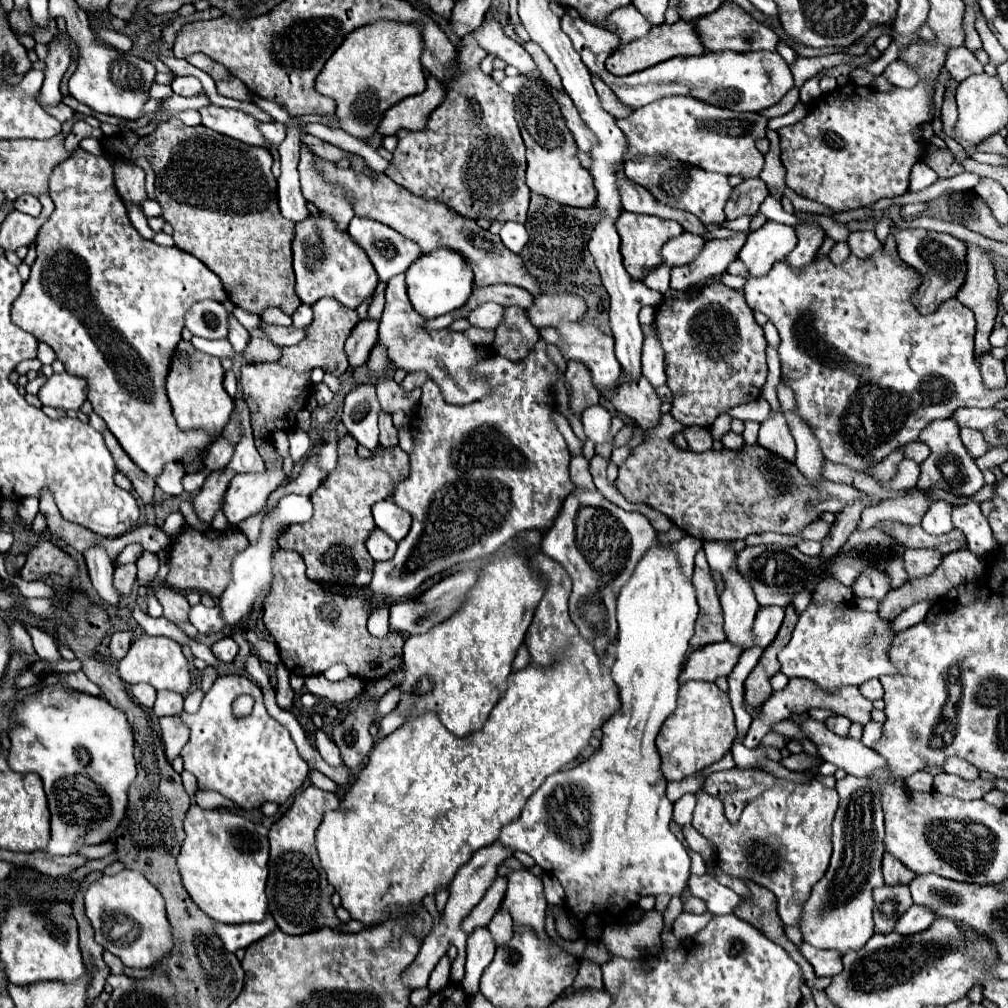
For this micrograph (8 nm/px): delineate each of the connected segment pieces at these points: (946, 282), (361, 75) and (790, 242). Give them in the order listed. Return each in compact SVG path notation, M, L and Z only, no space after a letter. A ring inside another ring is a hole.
M895 227L893 235L895 235L899 257L923 275L927 287L935 289L935 303L937 305L957 295L959 287L963 285L965 271L967 271L965 269L965 243L963 241L959 241L947 233L913 229L913 227L907 227L907 229Z
M377 19L377 23L369 23L347 35L319 73L315 89L337 101L335 113L343 131L357 139L367 139L377 131L377 125L389 107L405 97L425 91L421 51L421 23Z
M767 221L761 229L753 231L745 243L745 247L739 251L739 259L745 263L747 279L757 279L761 275L767 275L775 261L781 261L793 251L797 245L797 237L793 227Z

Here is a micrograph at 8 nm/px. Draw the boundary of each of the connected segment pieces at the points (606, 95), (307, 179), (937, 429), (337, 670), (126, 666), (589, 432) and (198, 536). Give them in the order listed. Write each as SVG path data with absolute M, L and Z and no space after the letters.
M593 75L593 87L595 91L597 91L601 103L603 103L603 109L605 109L607 113L611 113L615 119L623 119L623 117L627 117L627 115L633 113L633 109L631 109L629 105L623 105L623 103L617 99L617 95L611 91L611 87L605 85L605 81L599 79L597 75Z
M301 149L301 161L299 161L299 175L301 175L301 193L303 197L313 203L321 213L329 215L339 231L347 231L349 221L353 219L353 207L349 199L339 191L333 189L325 179L317 173L315 161L317 159L309 149Z
M953 419L933 421L919 435L919 441L923 441L923 443L929 445L931 455L921 465L921 477L919 477L917 487L921 487L921 489L929 489L929 487L931 489L941 489L941 491L953 493L957 497L973 497L985 485L983 473L975 465L975 459L963 447L961 437L959 437L959 425Z
M337 663L337 665L329 667L323 675L325 675L329 681L341 681L341 679L347 679L347 677L349 677L349 669L347 669L343 663Z
M141 635L137 641L133 641L129 653L119 661L119 677L129 683L149 683L157 691L167 689L167 691L177 691L177 693L187 693L191 687L191 671L189 663L181 651L181 645L175 643L169 637L151 637L151 635Z
M601 405L587 407L581 415L581 421L583 421L583 429L585 429L587 439L591 439L595 445L611 441L611 431L609 431L611 419L609 419L609 413L605 407L601 407Z
M187 529L169 547L169 553L167 553L169 575L165 583L167 587L175 591L199 591L199 593L209 593L211 597L219 599L231 581L231 571L229 571L231 559L235 557L235 553L243 551L247 545L249 545L249 539L239 529L229 529L217 539L211 539L197 529Z

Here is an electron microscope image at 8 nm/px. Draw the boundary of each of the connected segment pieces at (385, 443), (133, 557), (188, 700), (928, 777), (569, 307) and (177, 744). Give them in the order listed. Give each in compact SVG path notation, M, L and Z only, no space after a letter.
M381 411L381 415L379 415L379 429L381 429L379 445L381 447L393 447L397 443L397 431L395 431L395 425L391 421L391 415L385 411Z
M139 543L129 545L125 551L121 551L121 555L117 557L117 565L125 565L125 563L135 563L143 553L143 547Z
M197 689L191 692L184 699L184 711L188 713L197 712L200 707L203 697L204 697L204 692L200 689Z
M920 770L905 779L905 784L913 791L927 792L932 788L933 776L925 771Z
M541 293L535 297L533 307L527 309L531 323L537 329L557 327L561 321L579 321L585 313L585 299L573 293Z
M163 717L159 719L161 731L163 731L163 745L165 745L165 755L169 761L179 757L183 745L189 739L187 727L179 721L179 717Z

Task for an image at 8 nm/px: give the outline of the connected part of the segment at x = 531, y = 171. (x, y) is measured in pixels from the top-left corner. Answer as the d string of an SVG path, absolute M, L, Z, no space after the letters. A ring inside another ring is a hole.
M533 79L527 81L531 83L531 89L515 97L517 123L527 147L527 187L533 193L545 195L547 199L553 199L561 205L571 205L579 209L593 207L597 195L593 187L593 179L589 171L583 169L577 161L577 145L573 133L565 125L559 105L541 83Z

